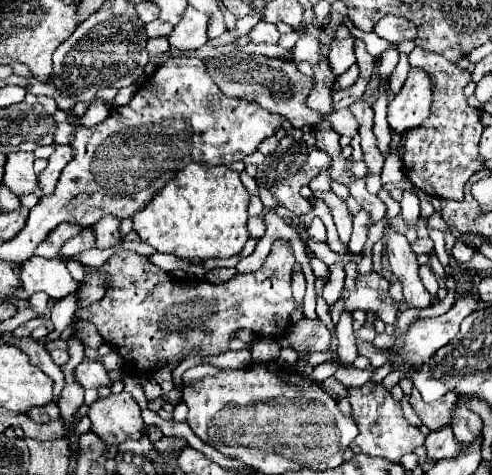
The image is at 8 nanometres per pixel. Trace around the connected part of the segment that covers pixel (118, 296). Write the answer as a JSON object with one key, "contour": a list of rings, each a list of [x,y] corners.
{"contour":[[[275,240],[265,264],[251,274],[237,274],[225,284],[211,284],[207,280],[171,280],[159,266],[155,266],[147,256],[141,256],[131,250],[115,252],[103,266],[97,270],[107,274],[109,286],[107,294],[95,306],[89,306],[79,314],[81,320],[93,322],[103,340],[117,348],[125,366],[137,366],[143,372],[159,370],[163,366],[175,368],[187,356],[187,350],[199,352],[203,358],[219,356],[229,352],[229,340],[241,328],[255,332],[261,338],[281,338],[289,324],[291,316],[297,310],[297,304],[291,296],[291,274],[296,260],[287,240]]]}

